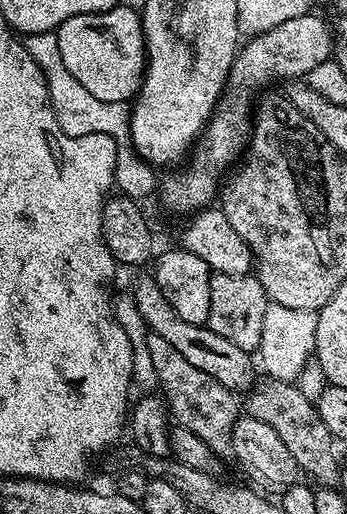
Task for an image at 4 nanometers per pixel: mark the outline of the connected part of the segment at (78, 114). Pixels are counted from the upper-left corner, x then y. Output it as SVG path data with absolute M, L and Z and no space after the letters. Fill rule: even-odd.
M56 32L30 33L24 38L23 44L26 51L35 59L35 63L45 75L45 82L49 88L51 107L59 119L59 127L68 137L88 138L90 135L104 135L106 138L117 142L117 166L113 176L116 188L126 197L142 199L158 192L158 170L144 161L132 147L129 140L129 110L130 106L124 101L119 103L103 103L103 99L95 99L91 91L87 91L75 80L75 75L63 67L63 55L59 52Z

